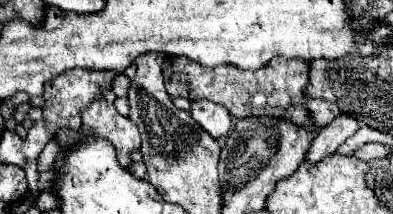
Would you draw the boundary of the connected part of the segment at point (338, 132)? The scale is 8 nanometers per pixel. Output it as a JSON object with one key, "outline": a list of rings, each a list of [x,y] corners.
{"outline":[[[339,115],[335,121],[331,121],[325,129],[321,129],[317,133],[317,137],[311,141],[311,147],[309,151],[305,153],[305,161],[309,163],[315,163],[315,161],[321,161],[323,157],[327,155],[333,155],[337,151],[337,147],[347,139],[351,137],[355,131],[359,129],[357,121],[351,119],[351,117],[345,117],[345,115]]]}

